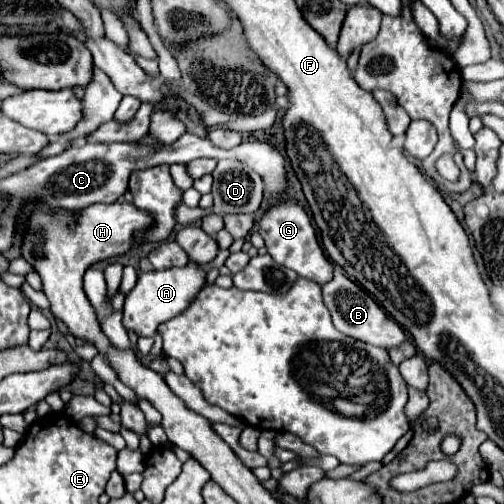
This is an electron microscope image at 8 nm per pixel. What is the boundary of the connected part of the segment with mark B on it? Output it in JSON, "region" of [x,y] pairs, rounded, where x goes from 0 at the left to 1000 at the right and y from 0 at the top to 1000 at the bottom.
{"region":[[[675,526],[663,530],[663,554],[655,562],[639,565],[639,589],[643,589],[651,617],[659,621],[663,649],[675,661],[726,677],[726,681],[738,681],[738,685],[750,685],[750,688],[762,688],[762,692],[786,688],[806,673],[798,649],[778,629],[770,629],[766,617],[714,565],[706,565],[698,554],[690,554],[687,538]]]}

